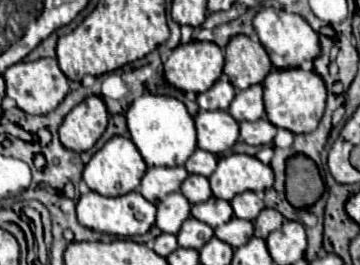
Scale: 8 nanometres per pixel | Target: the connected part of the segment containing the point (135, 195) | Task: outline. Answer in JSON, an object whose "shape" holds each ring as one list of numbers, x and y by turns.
{"shape":[[90,191,80,197,76,205,76,215,78,221,98,233,106,235,118,235,118,237,134,237,134,235,144,235,156,221,156,207,146,201,138,191,126,193,122,197,104,197,96,191]]}

